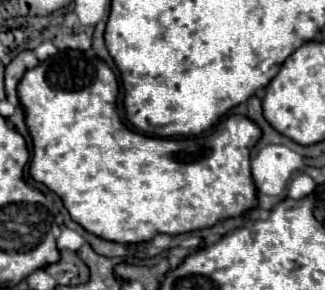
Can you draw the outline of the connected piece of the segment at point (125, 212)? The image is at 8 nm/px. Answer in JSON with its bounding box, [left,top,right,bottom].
[18,50,260,244]

